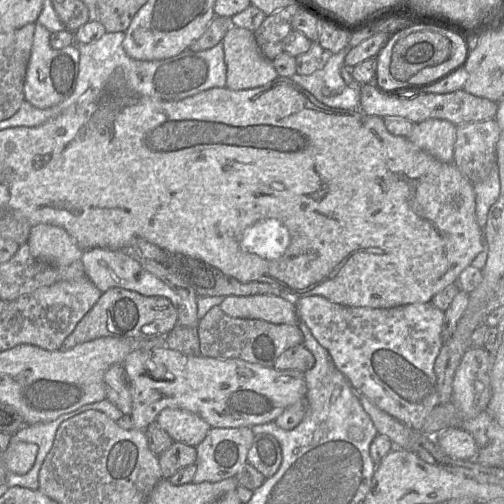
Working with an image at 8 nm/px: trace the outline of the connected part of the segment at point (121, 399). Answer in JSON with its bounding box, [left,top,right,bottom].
[105,364,131,415]

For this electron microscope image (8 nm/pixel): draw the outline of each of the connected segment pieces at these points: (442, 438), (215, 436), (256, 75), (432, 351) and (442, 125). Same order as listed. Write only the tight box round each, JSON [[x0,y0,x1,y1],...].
[[434,427,478,460],[193,427,254,483],[222,26,279,89],[294,295,444,430],[406,119,457,162]]

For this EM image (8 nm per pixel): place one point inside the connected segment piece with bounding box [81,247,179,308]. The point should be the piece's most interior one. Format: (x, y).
(106, 268)

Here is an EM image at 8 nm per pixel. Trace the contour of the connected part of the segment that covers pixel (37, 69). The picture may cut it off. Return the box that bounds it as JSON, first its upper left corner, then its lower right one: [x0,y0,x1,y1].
[24,23,80,109]

